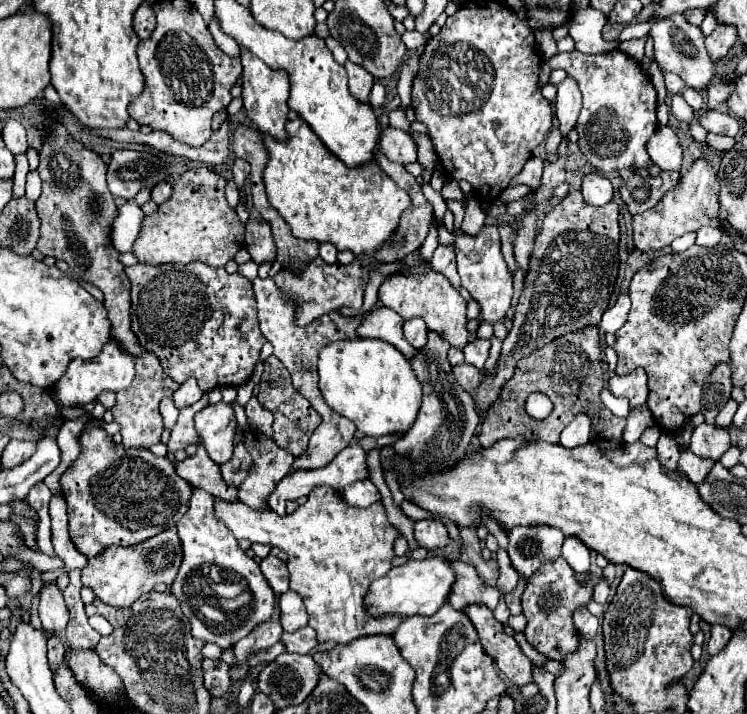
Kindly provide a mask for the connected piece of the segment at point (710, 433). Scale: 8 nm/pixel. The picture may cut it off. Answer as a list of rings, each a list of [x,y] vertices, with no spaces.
[[[703,422],[703,424],[695,426],[689,448],[699,458],[709,458],[713,462],[719,462],[721,456],[731,448],[729,432],[727,430],[717,430],[717,426]]]

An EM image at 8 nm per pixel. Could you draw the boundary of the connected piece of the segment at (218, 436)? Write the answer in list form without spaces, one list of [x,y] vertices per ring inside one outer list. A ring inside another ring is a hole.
[[[219,402],[209,404],[205,410],[195,414],[195,430],[213,462],[219,466],[229,462],[233,454],[233,426],[235,416],[231,404]]]

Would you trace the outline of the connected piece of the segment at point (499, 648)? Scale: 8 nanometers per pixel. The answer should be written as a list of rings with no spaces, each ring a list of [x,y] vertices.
[[[471,604],[471,606],[465,606],[465,614],[473,622],[485,654],[493,656],[497,668],[515,686],[523,686],[523,684],[533,682],[531,660],[521,652],[515,638],[505,632],[503,624],[499,624],[493,618],[493,612],[487,606]]]

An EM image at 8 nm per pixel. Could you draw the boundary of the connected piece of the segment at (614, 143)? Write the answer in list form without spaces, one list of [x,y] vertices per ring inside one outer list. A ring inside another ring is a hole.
[[[613,50],[607,54],[581,54],[581,52],[558,52],[549,60],[553,68],[563,68],[569,76],[577,80],[583,96],[583,108],[577,120],[579,148],[587,160],[601,172],[621,170],[637,166],[637,170],[647,168],[649,154],[645,154],[645,142],[657,128],[655,100],[657,92],[651,82],[641,74],[639,62]]]

